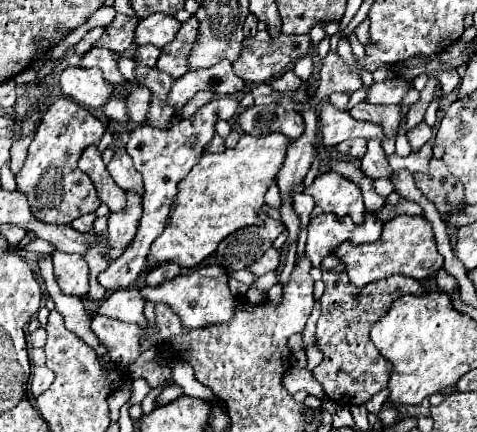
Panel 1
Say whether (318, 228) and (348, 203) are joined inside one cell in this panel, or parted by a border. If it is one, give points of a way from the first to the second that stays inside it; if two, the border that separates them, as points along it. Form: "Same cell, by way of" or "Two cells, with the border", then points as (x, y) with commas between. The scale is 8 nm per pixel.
Two cells, with the border (323, 213), (334, 213), (338, 218), (348, 215), (353, 220), (353, 223), (361, 224), (365, 222), (366, 212), (368, 211)

